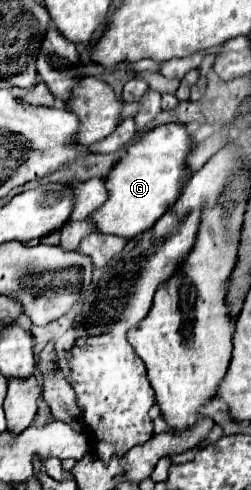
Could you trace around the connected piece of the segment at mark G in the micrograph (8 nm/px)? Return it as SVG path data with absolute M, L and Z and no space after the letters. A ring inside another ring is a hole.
M157 125L153 131L145 133L139 141L127 147L125 155L111 167L105 177L105 189L109 193L107 201L89 215L89 221L99 233L117 235L131 239L145 233L155 225L155 221L173 205L185 185L187 169L185 157L189 153L191 139L185 125Z

